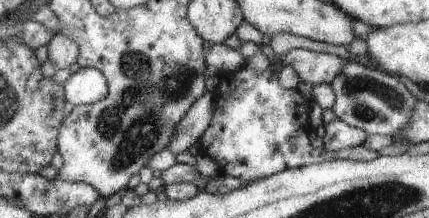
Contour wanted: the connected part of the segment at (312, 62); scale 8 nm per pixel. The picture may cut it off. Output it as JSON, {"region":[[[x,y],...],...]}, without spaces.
{"region":[[[296,48],[289,50],[283,56],[269,54],[267,70],[277,75],[283,67],[290,66],[301,82],[309,82],[311,85],[321,83],[330,85],[335,74],[339,74],[339,70],[345,66],[345,62],[344,58],[331,53]]]}

